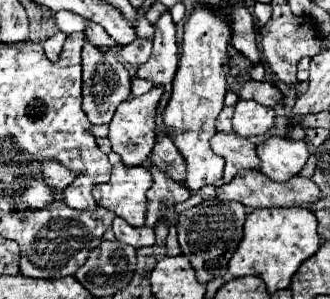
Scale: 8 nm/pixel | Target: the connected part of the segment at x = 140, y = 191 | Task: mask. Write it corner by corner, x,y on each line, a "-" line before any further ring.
116,163
110,181
96,185
92,195
100,207
114,211
134,227
140,227
146,219
146,191
150,185
152,177
146,167
126,167
124,163

